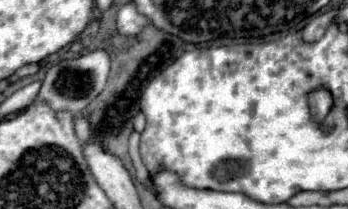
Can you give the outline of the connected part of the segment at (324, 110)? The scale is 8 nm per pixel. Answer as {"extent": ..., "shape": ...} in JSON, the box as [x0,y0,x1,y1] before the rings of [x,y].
{"extent":[310,88,332,120],"shape":[[[318,88],[310,94],[310,110],[312,110],[312,118],[314,120],[324,120],[324,116],[330,112],[332,108],[332,98],[330,92],[326,88]]]}

